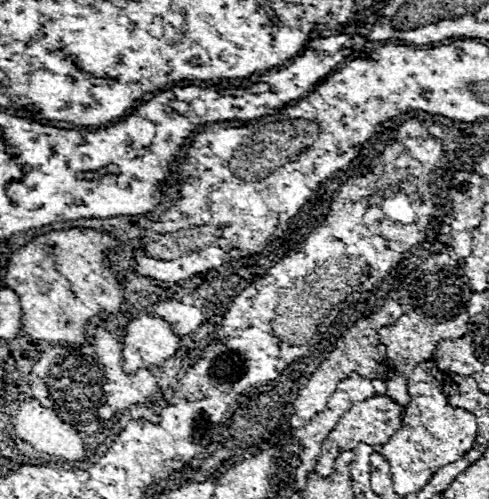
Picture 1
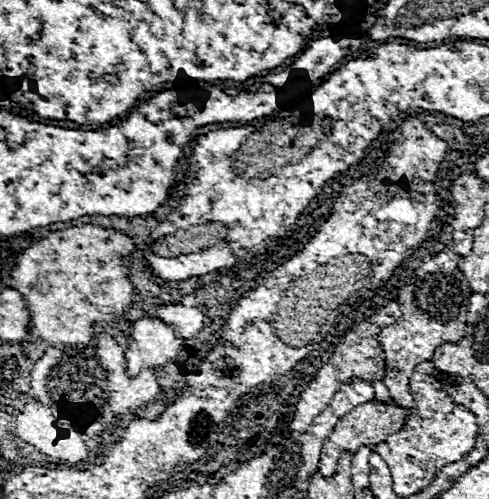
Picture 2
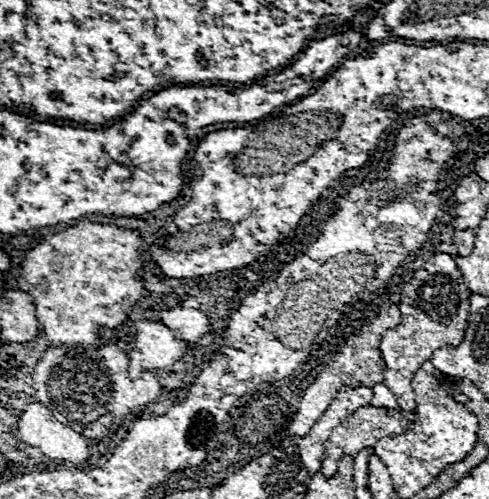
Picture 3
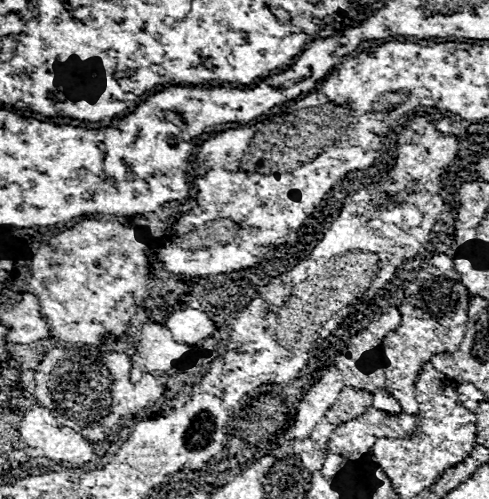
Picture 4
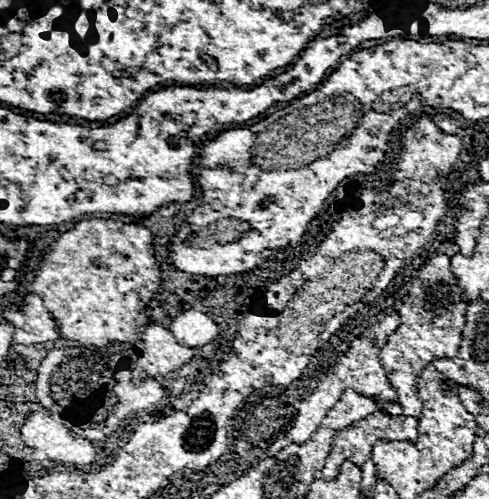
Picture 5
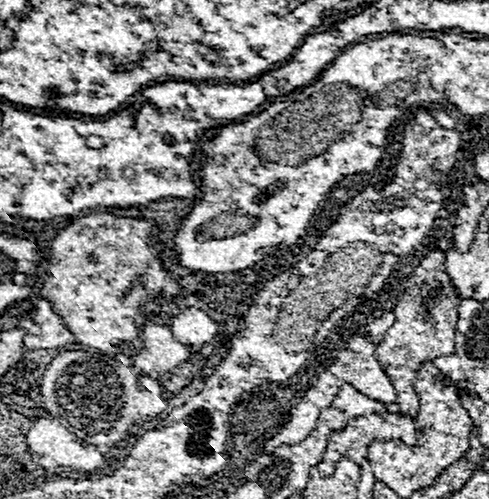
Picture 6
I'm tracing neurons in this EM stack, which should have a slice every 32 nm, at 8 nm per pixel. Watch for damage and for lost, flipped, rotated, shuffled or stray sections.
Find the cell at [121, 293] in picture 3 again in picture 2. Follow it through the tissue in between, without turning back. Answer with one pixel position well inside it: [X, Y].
[71, 279]

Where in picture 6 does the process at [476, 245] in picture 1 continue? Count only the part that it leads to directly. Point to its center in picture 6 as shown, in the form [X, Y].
[476, 274]

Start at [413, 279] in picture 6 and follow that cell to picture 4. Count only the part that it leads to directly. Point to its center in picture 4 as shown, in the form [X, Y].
[433, 315]

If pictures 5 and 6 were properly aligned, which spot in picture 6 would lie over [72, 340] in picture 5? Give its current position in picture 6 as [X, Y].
[76, 345]

